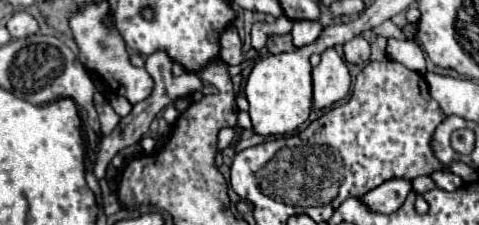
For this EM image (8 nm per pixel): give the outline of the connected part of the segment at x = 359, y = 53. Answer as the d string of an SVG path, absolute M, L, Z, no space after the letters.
M356 36L344 44L344 60L350 64L366 64L368 56L370 56L370 44L362 36Z

